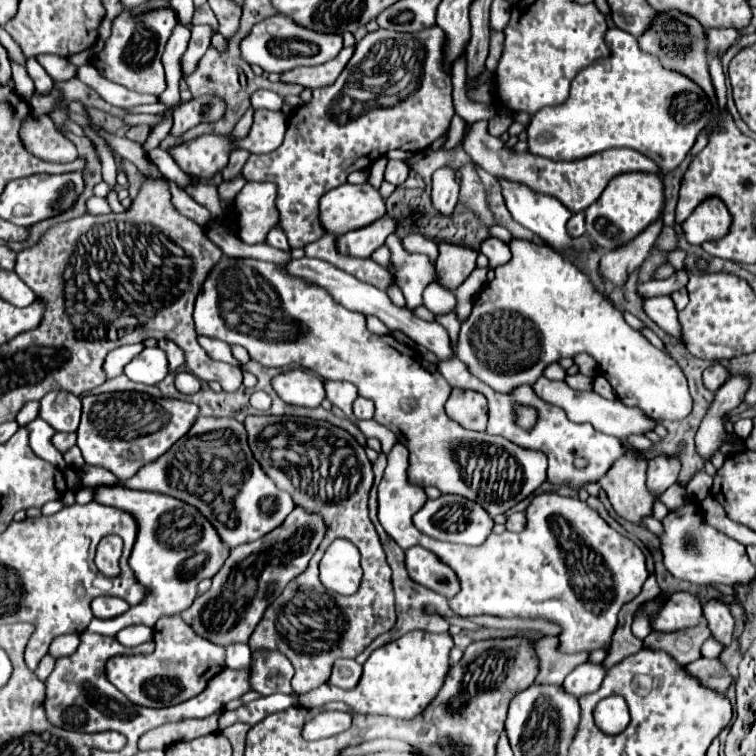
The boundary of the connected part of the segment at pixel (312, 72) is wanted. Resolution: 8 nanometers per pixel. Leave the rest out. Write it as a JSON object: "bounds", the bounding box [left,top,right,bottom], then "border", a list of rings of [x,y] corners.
{"bounds":[280,48,354,88],"border":[[[342,48],[340,54],[326,62],[326,64],[318,64],[318,66],[298,66],[292,68],[290,72],[284,72],[280,76],[280,82],[286,84],[300,84],[302,88],[318,88],[318,86],[326,86],[332,84],[338,78],[338,72],[342,72],[342,68],[348,64],[350,56],[352,56],[354,48]]]}

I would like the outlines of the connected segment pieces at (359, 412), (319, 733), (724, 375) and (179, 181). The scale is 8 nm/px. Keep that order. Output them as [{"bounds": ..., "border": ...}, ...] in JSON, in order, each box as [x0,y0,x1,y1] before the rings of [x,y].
[{"bounds":[354,396,374,420],"border":[[[358,396],[354,400],[354,416],[358,420],[370,420],[374,416],[374,404],[368,400],[368,398],[362,398]]]},{"bounds":[304,712,352,740],"border":[[[320,712],[314,720],[310,720],[304,726],[304,736],[306,740],[318,740],[318,738],[328,738],[332,734],[344,732],[350,728],[352,714],[348,712]]]},{"bounds":[704,362,730,392],"border":[[[720,362],[712,364],[712,366],[706,368],[706,372],[704,372],[704,384],[706,384],[706,388],[710,388],[712,392],[716,392],[728,378],[730,378],[730,372],[728,372]]]},{"bounds":[148,146,193,190],"border":[[[156,146],[152,150],[148,150],[148,156],[150,160],[157,166],[159,171],[177,184],[177,186],[183,190],[186,186],[193,181],[187,174],[185,174],[178,165],[173,161],[173,158],[166,152]]]}]

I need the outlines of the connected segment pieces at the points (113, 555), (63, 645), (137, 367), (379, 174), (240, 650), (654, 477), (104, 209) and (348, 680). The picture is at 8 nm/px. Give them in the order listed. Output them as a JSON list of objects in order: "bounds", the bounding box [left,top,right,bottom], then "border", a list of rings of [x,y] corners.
[{"bounds":[96,536,122,578],"border":[[[120,536],[102,538],[98,544],[98,550],[96,550],[98,570],[108,578],[120,576],[120,566],[118,566],[120,556],[122,556],[122,538]]]},{"bounds":[50,634,80,658],"border":[[[64,634],[58,636],[52,644],[50,644],[50,656],[54,658],[62,658],[62,656],[70,656],[76,652],[80,638],[76,634]]]},{"bounds":[124,348,168,384],"border":[[[146,348],[126,368],[124,374],[142,384],[158,384],[168,374],[168,358],[160,348]]]},{"bounds":[368,155,388,189],"border":[[[384,155],[381,156],[374,162],[371,166],[371,173],[368,178],[368,182],[374,186],[374,188],[379,189],[383,179],[384,179],[384,171],[388,162],[388,158]]]},{"bounds":[226,643,251,670],"border":[[[235,643],[226,648],[226,667],[234,670],[251,668],[251,651],[247,644]]]},{"bounds":[648,454,680,496],"border":[[[660,454],[648,462],[648,488],[654,496],[664,492],[678,480],[680,454]]]},{"bounds":[88,196,112,214],"border":[[[96,196],[88,200],[88,210],[90,214],[110,214],[112,212],[110,204],[106,204],[104,198],[96,198]]]},{"bounds":[330,658,362,688],"border":[[[338,658],[332,666],[332,676],[330,676],[330,684],[338,686],[338,688],[354,688],[360,680],[362,674],[362,666],[356,660],[348,660],[348,658]]]}]

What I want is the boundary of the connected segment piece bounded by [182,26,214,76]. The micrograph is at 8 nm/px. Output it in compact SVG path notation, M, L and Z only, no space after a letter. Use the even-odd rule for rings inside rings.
M194 26L192 28L192 38L186 50L186 56L182 60L182 68L184 68L184 76L188 76L190 72L194 72L198 60L204 56L204 52L210 46L210 40L214 36L214 30L210 26ZM198 28L198 30L196 30Z

